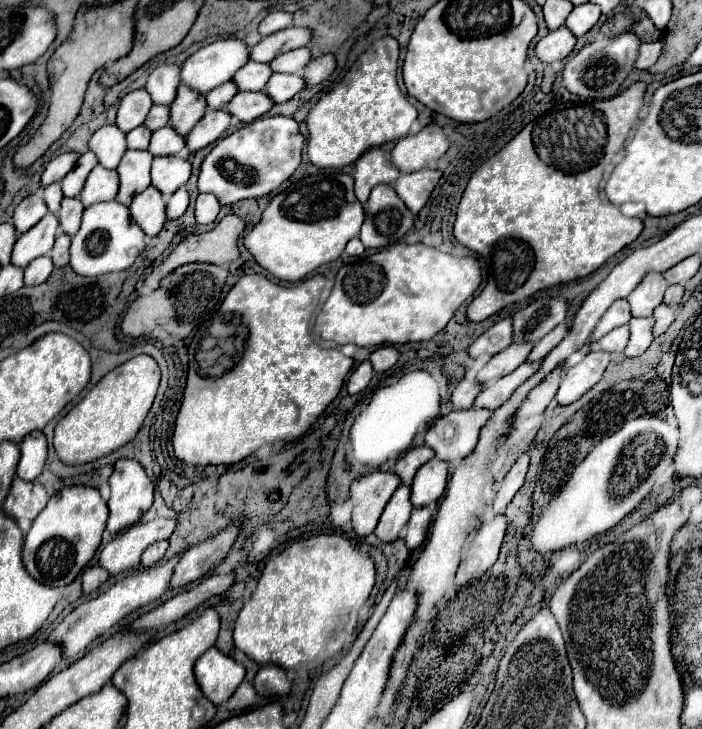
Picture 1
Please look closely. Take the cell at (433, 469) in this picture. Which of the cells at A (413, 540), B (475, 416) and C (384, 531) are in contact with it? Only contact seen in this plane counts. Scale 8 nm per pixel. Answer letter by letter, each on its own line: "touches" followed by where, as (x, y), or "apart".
A: touches (423, 506)
B: touches (441, 459)
C: touches (409, 497)

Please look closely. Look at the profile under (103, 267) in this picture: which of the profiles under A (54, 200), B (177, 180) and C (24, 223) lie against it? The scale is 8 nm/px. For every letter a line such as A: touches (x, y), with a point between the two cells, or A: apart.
A: apart
B: apart
C: apart

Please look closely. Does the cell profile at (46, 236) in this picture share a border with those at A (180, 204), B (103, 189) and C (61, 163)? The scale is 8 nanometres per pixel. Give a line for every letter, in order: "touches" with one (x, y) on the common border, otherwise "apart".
A: apart
B: apart
C: apart

